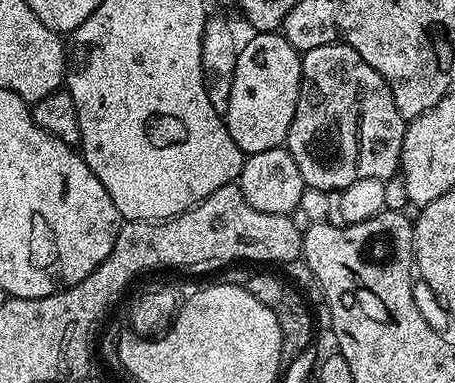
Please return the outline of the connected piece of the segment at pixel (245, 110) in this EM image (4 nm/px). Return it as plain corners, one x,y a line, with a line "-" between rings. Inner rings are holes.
283,32
256,33
248,42
239,46
234,67
234,83
230,87
230,107
222,115
224,126
230,131
230,139
238,143
245,155
281,148
288,140
290,123
300,94
300,58

